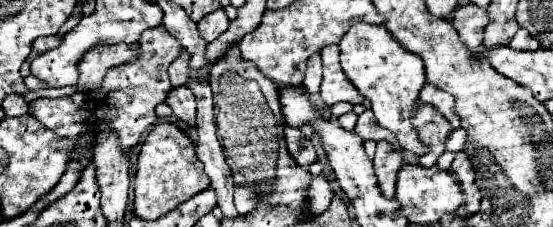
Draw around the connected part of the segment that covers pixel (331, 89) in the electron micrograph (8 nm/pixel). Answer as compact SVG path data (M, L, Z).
M329 45L321 51L323 59L323 81L321 81L321 99L331 107L339 101L347 103L363 103L363 95L353 87L353 83L345 77L339 67L339 47Z

